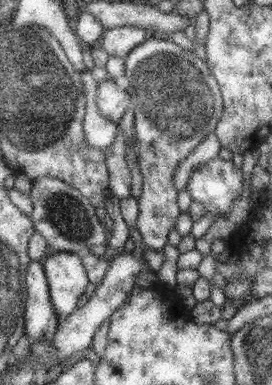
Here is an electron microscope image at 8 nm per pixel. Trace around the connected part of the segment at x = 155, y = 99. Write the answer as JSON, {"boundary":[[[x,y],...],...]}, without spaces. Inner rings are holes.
{"boundary":[[[153,36],[134,47],[125,58],[125,76],[115,84],[128,90],[136,116],[133,135],[139,145],[139,165],[142,173],[142,194],[139,196],[139,214],[134,219],[144,245],[163,250],[167,235],[175,227],[182,213],[177,205],[178,191],[173,186],[175,168],[181,159],[216,130],[223,113],[222,93],[211,74],[207,62],[195,52],[187,51],[162,37]]]}

